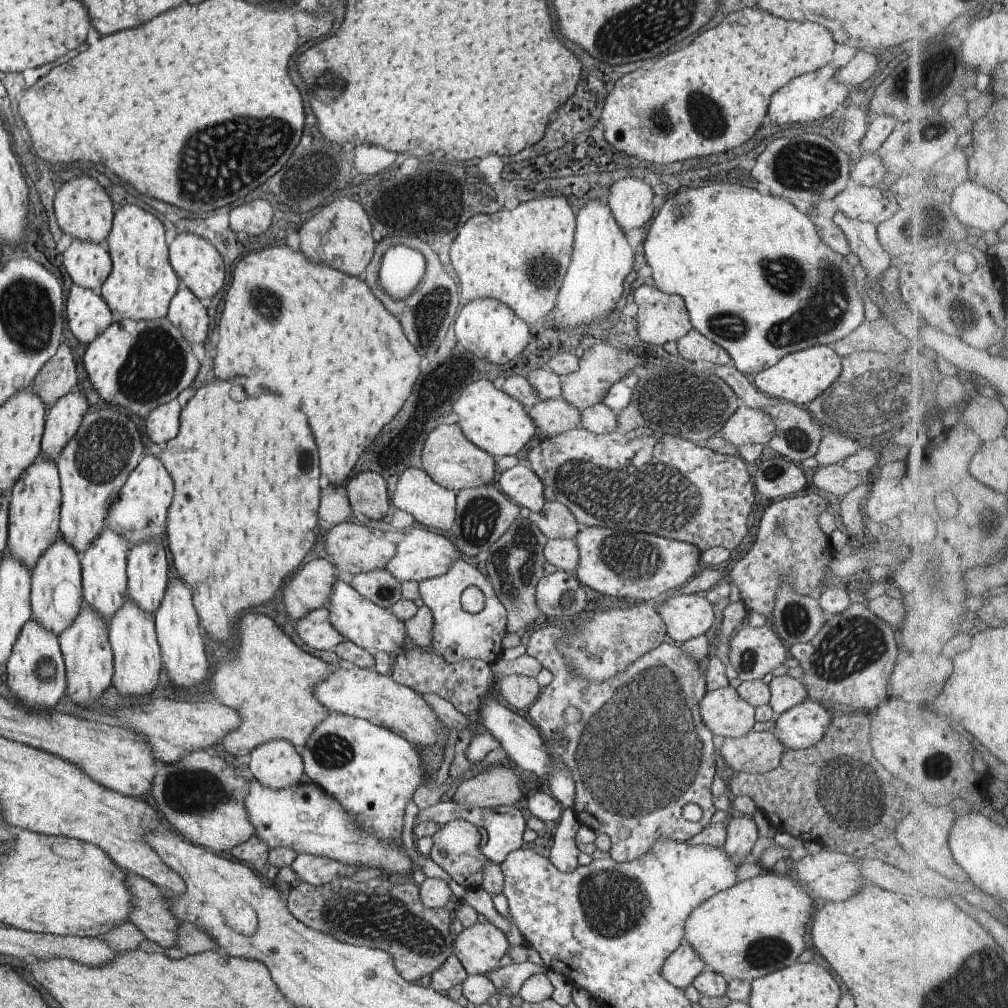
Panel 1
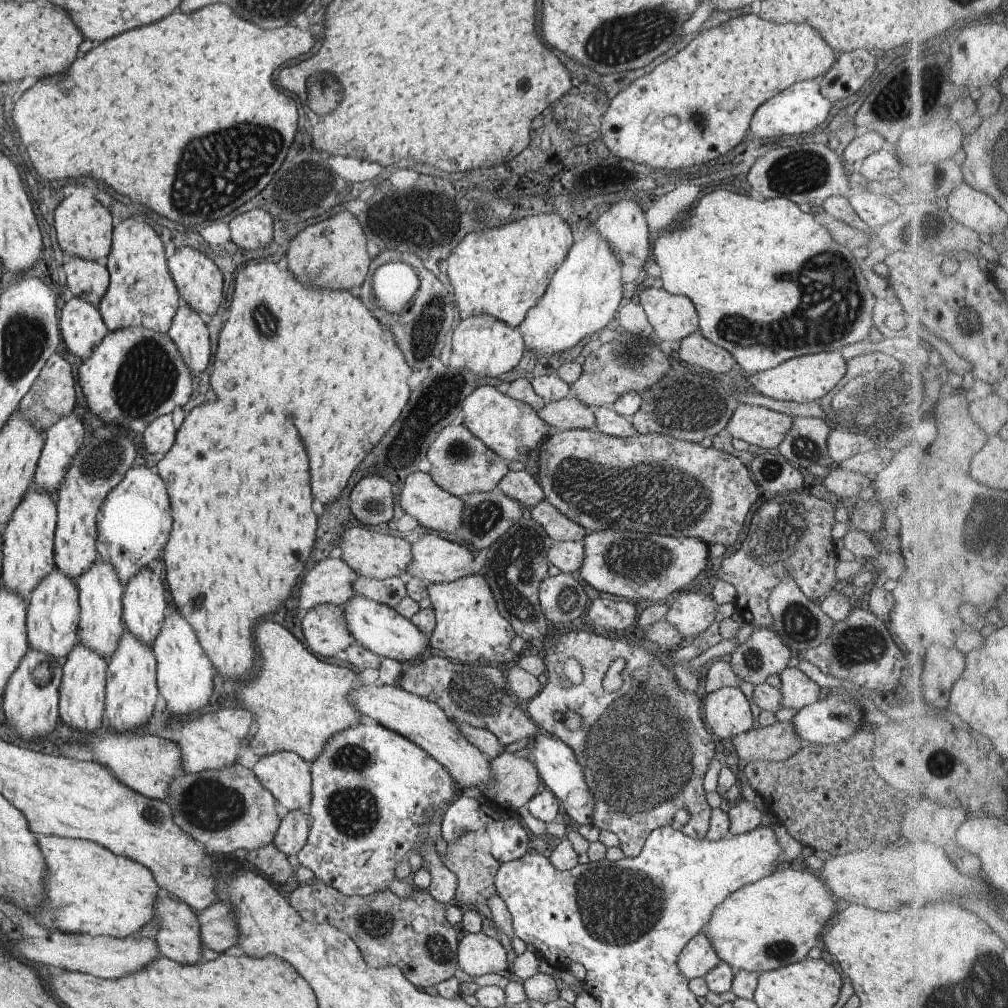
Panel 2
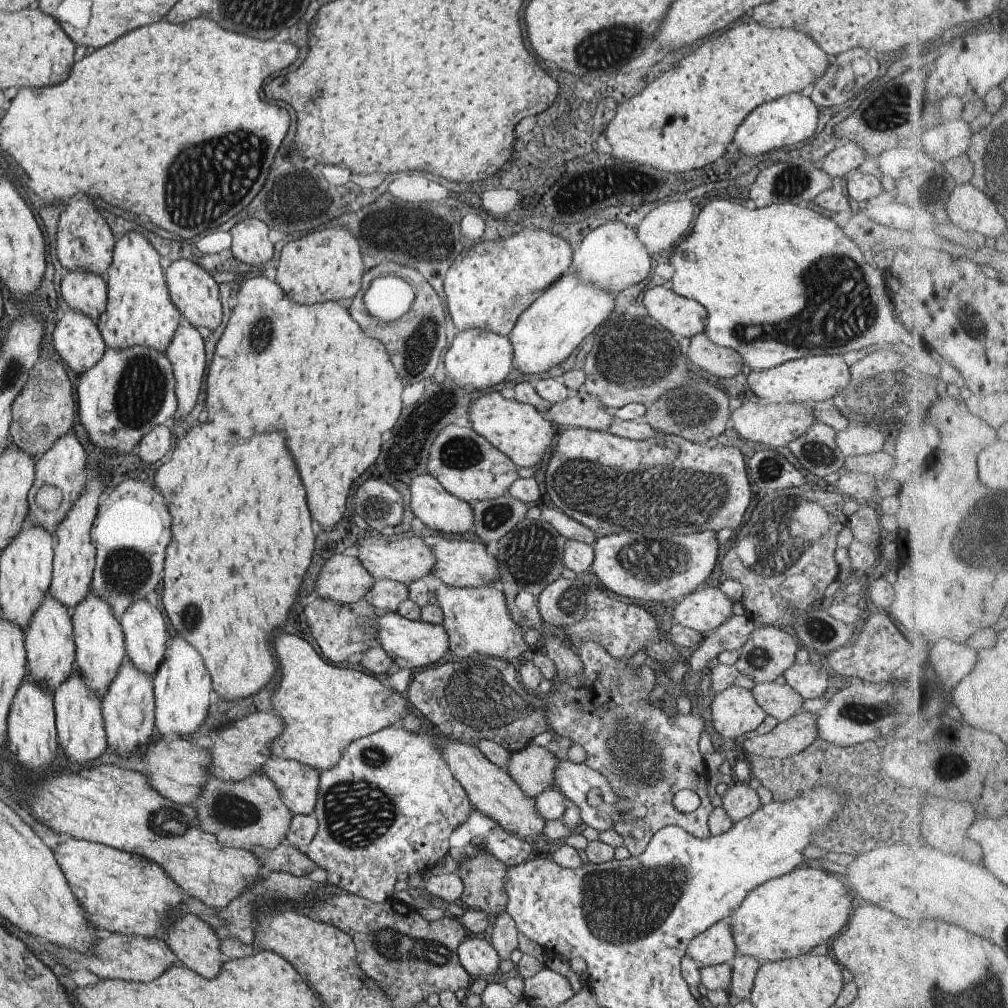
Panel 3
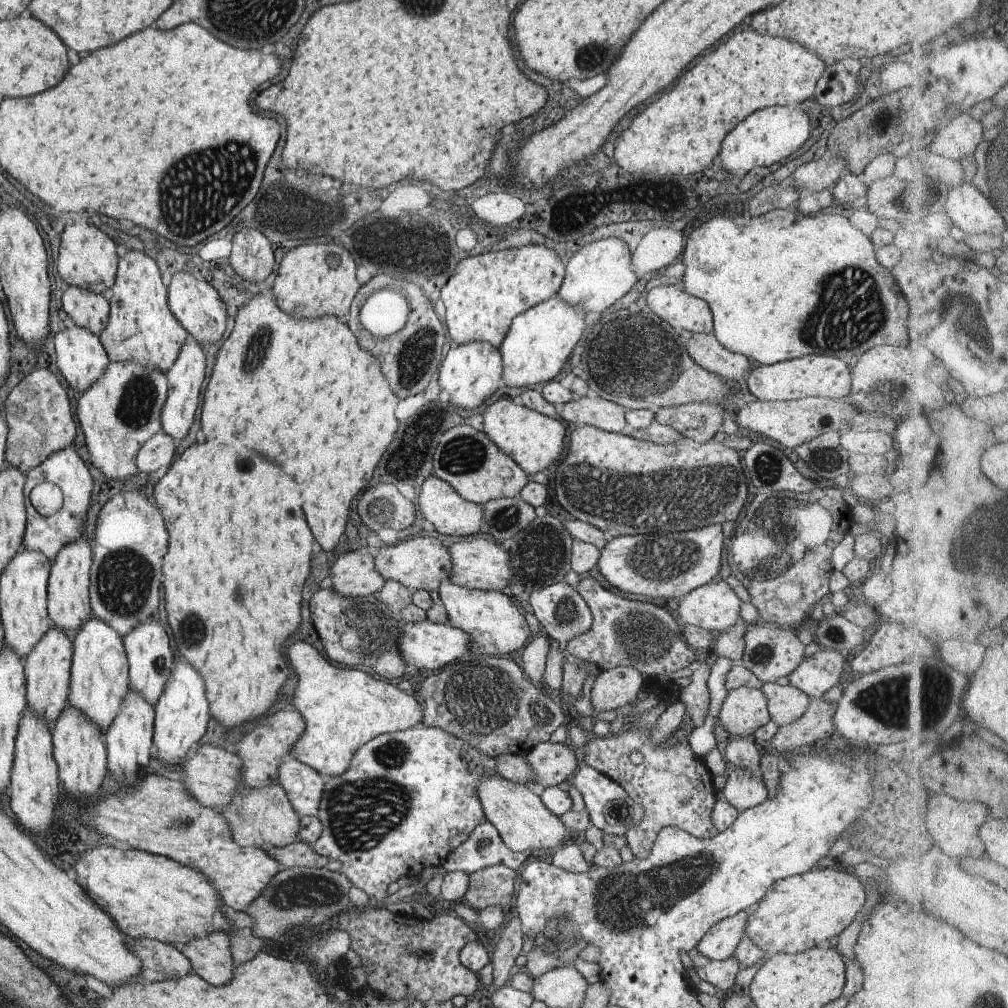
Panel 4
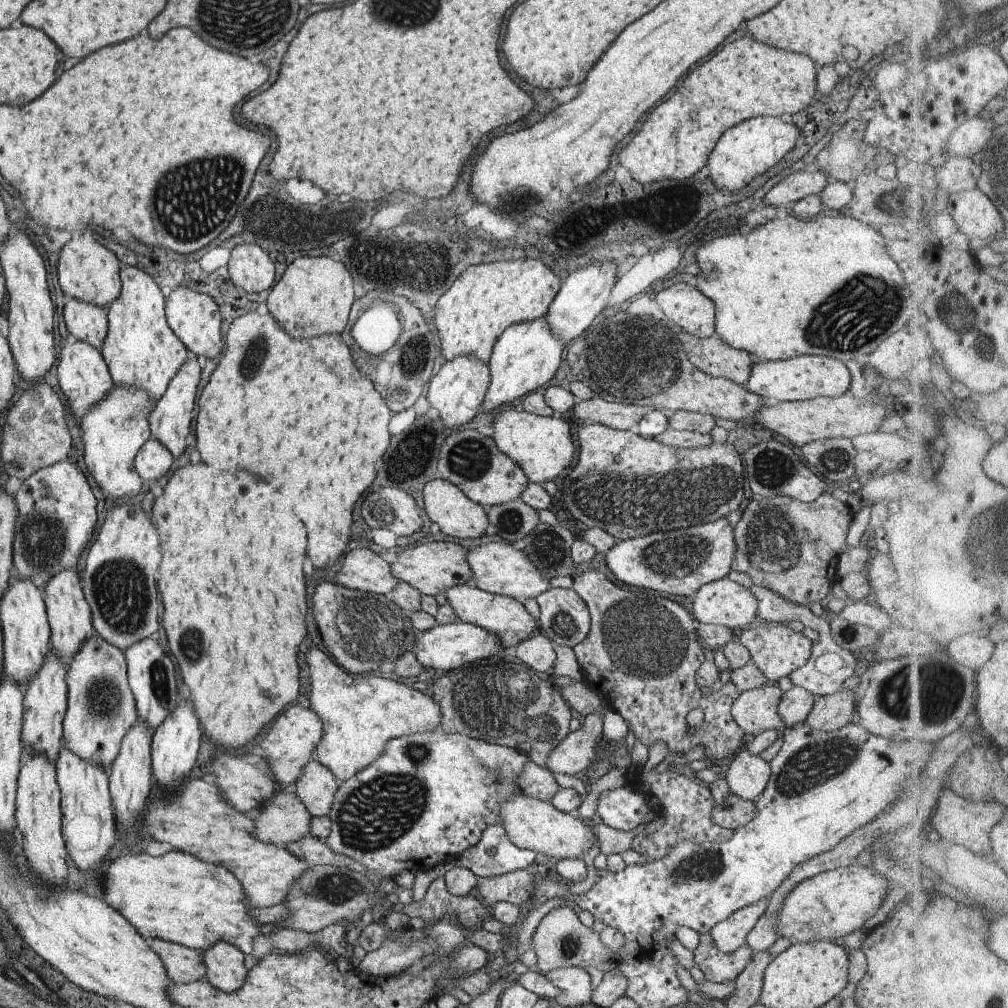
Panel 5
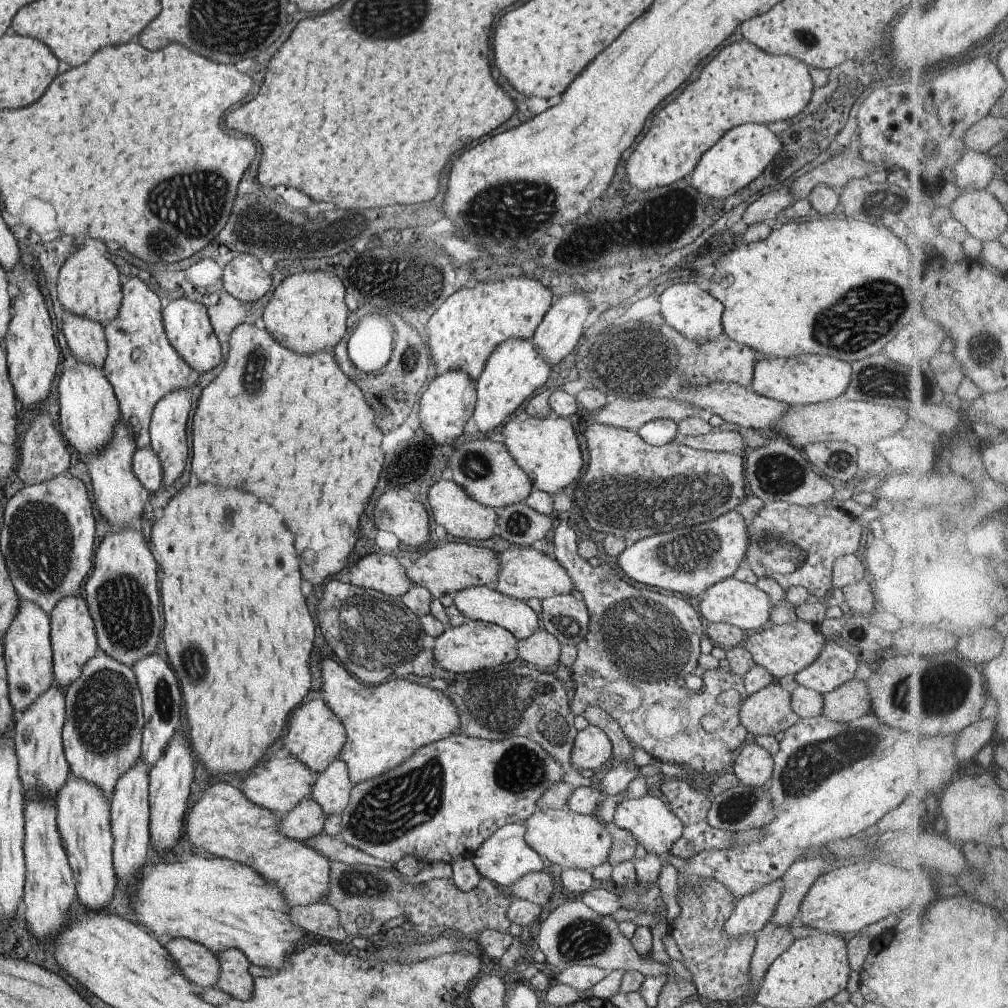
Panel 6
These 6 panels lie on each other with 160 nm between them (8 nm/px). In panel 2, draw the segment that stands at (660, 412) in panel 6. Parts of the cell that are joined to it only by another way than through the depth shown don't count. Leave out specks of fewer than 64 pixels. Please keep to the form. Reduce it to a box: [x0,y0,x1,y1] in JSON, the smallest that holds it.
[537,398,595,432]

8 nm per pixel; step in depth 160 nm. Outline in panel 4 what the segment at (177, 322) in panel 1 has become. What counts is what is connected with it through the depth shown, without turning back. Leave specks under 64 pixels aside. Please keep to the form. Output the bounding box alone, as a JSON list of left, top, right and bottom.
[160,335,205,443]

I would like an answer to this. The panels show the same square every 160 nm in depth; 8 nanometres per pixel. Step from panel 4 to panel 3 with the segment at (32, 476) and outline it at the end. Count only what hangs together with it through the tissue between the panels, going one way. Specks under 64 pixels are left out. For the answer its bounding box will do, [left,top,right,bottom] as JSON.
[27,432,87,533]

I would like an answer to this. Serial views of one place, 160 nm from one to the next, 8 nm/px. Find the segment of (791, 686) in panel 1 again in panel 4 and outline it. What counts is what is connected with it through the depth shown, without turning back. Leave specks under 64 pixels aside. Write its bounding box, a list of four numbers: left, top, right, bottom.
[786,647,845,699]

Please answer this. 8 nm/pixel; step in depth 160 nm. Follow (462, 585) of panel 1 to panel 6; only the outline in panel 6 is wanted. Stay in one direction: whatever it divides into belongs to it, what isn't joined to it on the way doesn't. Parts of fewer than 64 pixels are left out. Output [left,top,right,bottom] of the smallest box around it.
[452,585,541,640]

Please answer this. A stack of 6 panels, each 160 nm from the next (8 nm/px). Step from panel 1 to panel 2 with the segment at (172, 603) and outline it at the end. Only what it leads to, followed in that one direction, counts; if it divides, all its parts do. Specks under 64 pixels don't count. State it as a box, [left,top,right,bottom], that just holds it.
[150,610,215,719]

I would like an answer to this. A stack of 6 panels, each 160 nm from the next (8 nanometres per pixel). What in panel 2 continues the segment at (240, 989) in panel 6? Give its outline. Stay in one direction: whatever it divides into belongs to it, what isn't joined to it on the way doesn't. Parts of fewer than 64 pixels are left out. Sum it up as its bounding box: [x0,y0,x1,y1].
[153,893,202,965]

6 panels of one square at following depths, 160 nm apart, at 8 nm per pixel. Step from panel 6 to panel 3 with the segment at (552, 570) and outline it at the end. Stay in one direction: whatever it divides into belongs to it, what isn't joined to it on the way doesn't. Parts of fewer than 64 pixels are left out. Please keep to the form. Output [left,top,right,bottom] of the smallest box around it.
[430,538,498,587]

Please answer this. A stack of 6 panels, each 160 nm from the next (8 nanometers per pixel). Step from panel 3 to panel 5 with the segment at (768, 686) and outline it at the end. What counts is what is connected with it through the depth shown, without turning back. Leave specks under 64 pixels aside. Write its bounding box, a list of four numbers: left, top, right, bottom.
[777,685,815,728]

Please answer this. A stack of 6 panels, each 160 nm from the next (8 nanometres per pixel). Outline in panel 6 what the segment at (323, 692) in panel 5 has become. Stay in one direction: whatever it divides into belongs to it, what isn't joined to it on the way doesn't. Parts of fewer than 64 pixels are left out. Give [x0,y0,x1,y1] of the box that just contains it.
[321,660,460,785]

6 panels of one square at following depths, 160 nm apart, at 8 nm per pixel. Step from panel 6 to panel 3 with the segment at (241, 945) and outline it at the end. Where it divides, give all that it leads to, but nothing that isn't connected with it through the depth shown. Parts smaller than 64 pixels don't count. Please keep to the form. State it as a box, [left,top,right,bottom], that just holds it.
[55,837,189,941]

